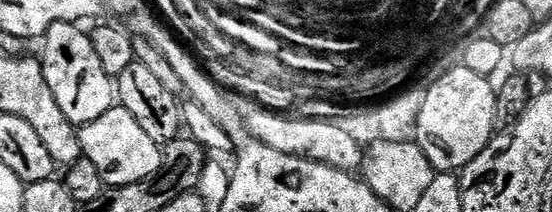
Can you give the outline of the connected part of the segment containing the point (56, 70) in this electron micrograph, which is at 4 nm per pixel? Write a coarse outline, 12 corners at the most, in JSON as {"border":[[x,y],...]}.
{"border":[[54,23],[45,81],[76,128],[117,103],[90,34]]}

